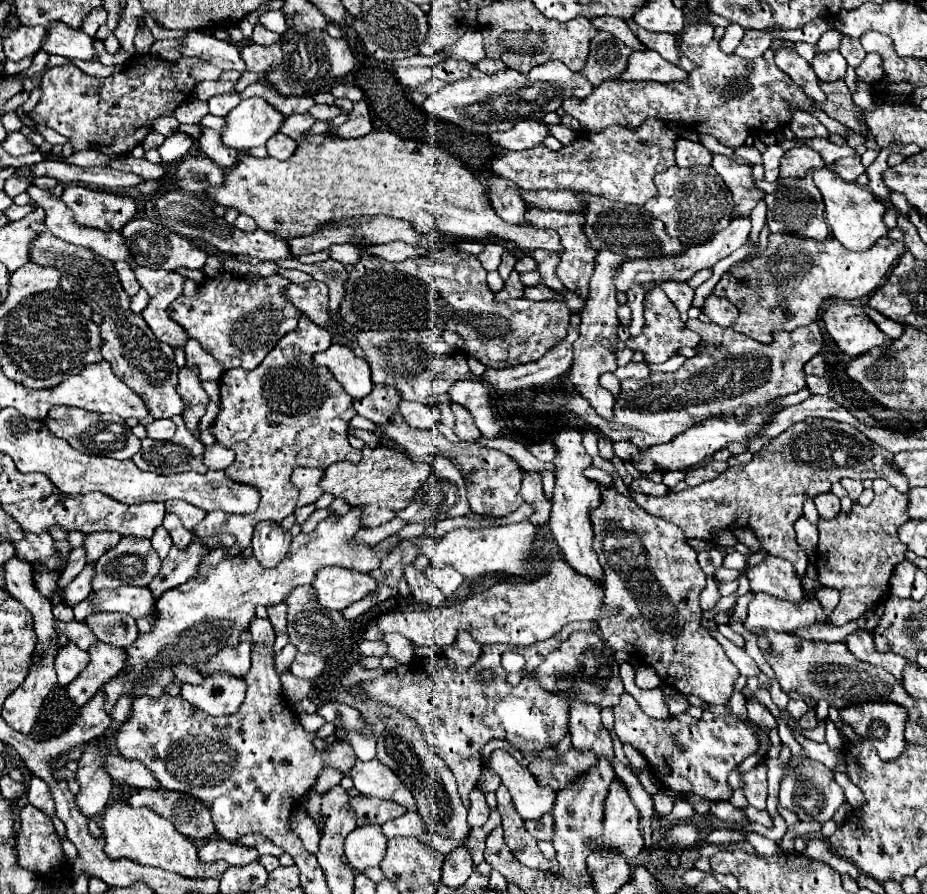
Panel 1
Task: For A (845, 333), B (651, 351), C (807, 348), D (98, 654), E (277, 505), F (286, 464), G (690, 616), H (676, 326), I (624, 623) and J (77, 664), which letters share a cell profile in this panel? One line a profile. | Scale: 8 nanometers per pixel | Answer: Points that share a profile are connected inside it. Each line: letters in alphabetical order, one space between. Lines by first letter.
A
B H
C
D
E F
G I
J

